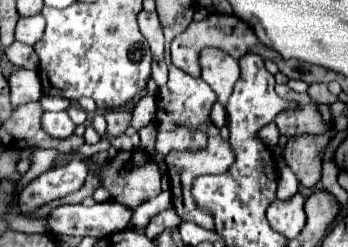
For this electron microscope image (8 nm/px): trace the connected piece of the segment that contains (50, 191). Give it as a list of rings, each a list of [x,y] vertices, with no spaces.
[[[80,159],[72,161],[72,165],[48,169],[46,173],[38,175],[34,181],[30,181],[22,189],[22,193],[18,197],[20,209],[28,213],[28,211],[38,209],[42,203],[46,203],[50,199],[58,199],[58,197],[78,191],[84,185],[86,173],[88,173],[88,169]]]

